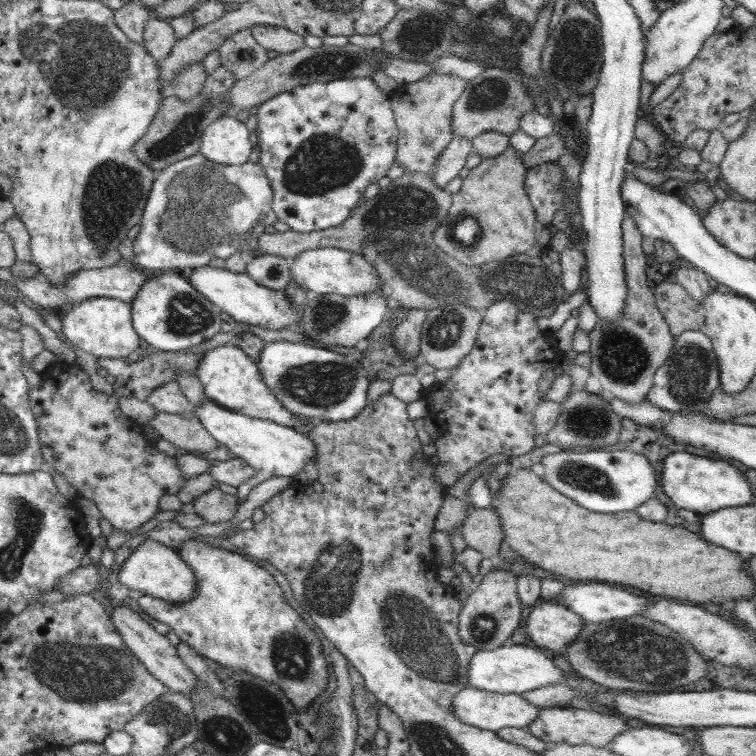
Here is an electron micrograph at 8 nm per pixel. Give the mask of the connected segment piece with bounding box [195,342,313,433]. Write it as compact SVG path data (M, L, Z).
M232 342L202 352L195 375L202 383L207 398L227 408L227 410L247 415L249 418L276 422L282 426L306 433L313 423L305 421L296 414L290 414L286 410L287 408L284 408L282 403L276 400L272 391L266 386L258 370L257 362L254 362Z

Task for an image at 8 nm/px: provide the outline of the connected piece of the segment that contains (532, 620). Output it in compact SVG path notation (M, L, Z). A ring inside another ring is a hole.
M539 602L532 608L526 624L525 635L538 647L543 647L558 656L566 651L566 647L580 635L584 620L574 614L564 604L556 602Z

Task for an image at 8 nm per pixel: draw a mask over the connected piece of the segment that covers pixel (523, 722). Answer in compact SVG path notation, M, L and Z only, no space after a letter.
M468 687L452 699L452 710L463 723L475 726L484 730L491 730L495 733L502 728L527 729L531 722L536 720L539 709L534 704L526 702L524 698L516 694L488 693L484 690Z

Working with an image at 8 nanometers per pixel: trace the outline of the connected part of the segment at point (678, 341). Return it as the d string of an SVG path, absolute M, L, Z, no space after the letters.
M686 330L674 338L672 352L654 373L653 385L646 400L649 404L669 412L680 414L701 412L703 404L706 404L714 391L721 386L720 371L716 355L712 350L712 341L701 330Z

